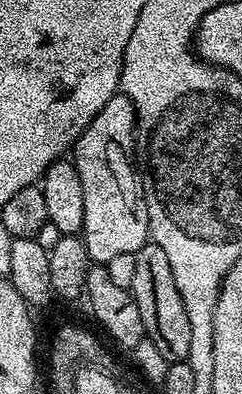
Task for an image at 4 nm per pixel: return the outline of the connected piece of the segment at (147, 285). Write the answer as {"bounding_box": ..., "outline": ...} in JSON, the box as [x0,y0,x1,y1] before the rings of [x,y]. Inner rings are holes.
{"bounding_box":[129,242,191,362],"outline":[[[148,242],[135,253],[135,261],[137,271],[129,291],[135,297],[146,339],[151,340],[169,362],[186,361],[191,341],[189,314],[185,314],[185,302],[177,290],[177,282],[173,282],[173,270],[169,270],[169,258],[165,258],[165,250]]]}

